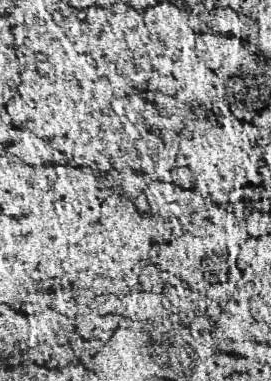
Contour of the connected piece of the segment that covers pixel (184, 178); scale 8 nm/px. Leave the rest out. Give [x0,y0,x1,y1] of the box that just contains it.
[173,167,193,189]

